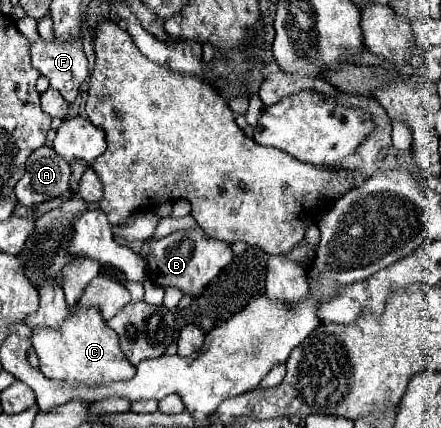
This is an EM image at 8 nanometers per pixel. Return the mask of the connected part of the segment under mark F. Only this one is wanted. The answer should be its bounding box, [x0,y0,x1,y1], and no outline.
[30,36,88,102]

